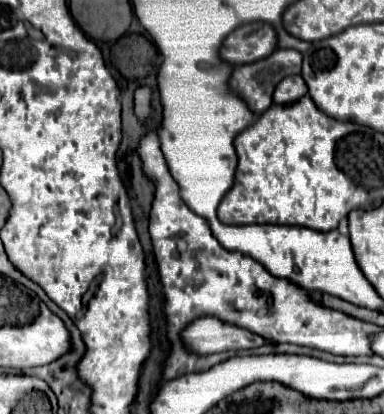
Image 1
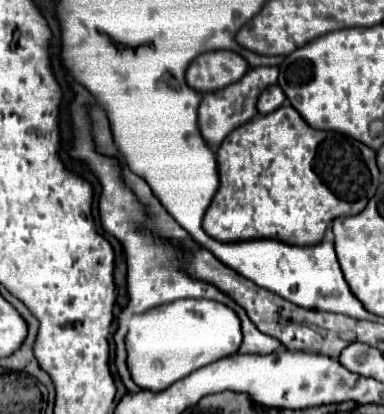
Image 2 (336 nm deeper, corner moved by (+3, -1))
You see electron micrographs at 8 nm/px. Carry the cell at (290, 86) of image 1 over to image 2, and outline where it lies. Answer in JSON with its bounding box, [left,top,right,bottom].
[258,84,286,114]

